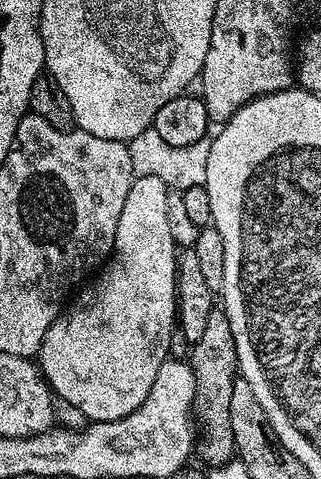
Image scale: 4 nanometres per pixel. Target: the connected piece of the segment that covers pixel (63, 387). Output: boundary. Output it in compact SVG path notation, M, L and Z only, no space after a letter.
M158 177L134 178L131 190L127 192L127 201L123 204L123 213L119 213L119 229L115 229L113 254L100 268L96 278L86 282L72 296L71 302L57 316L51 329L47 329L47 337L43 337L39 370L44 375L49 390L57 399L75 405L75 409L79 409L81 416L89 423L119 421L135 413L135 409L139 409L143 401L147 401L147 393L151 393L151 385L155 382L155 373L159 373L159 365L170 358L169 346L177 318L179 254L167 222L167 201L170 194L171 188Z

